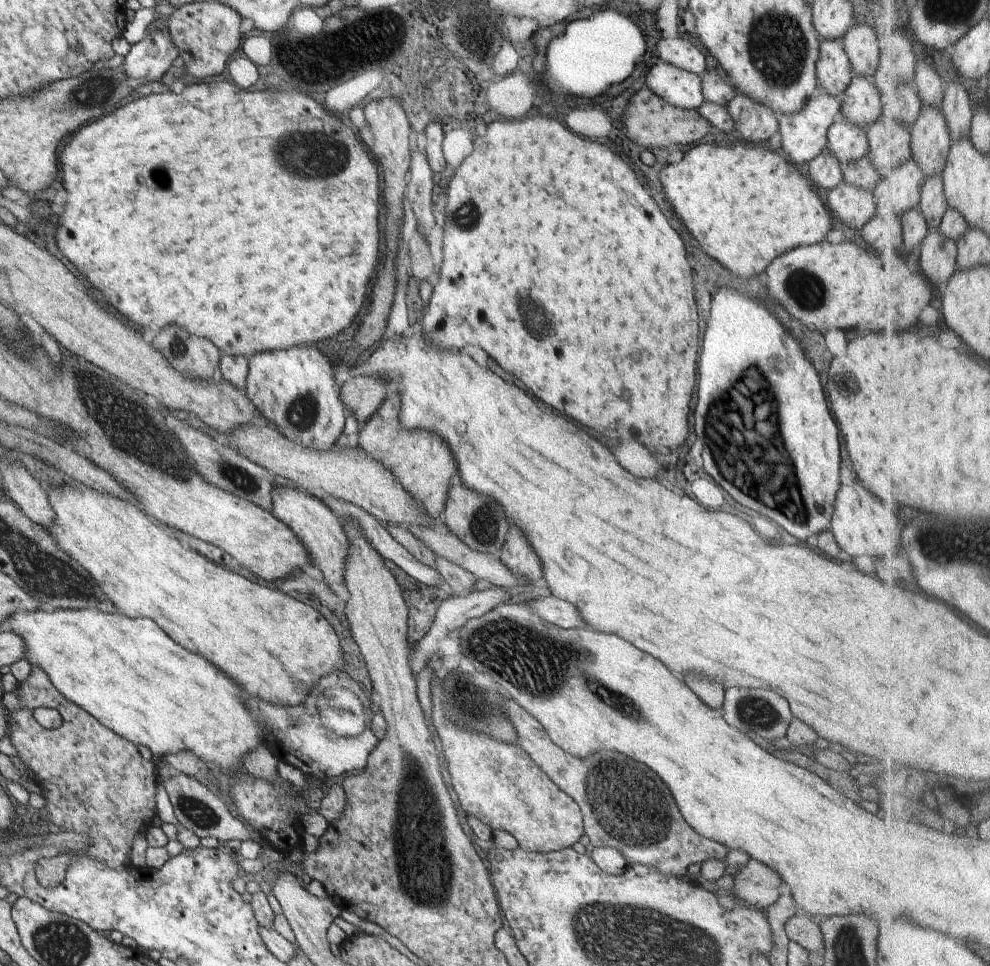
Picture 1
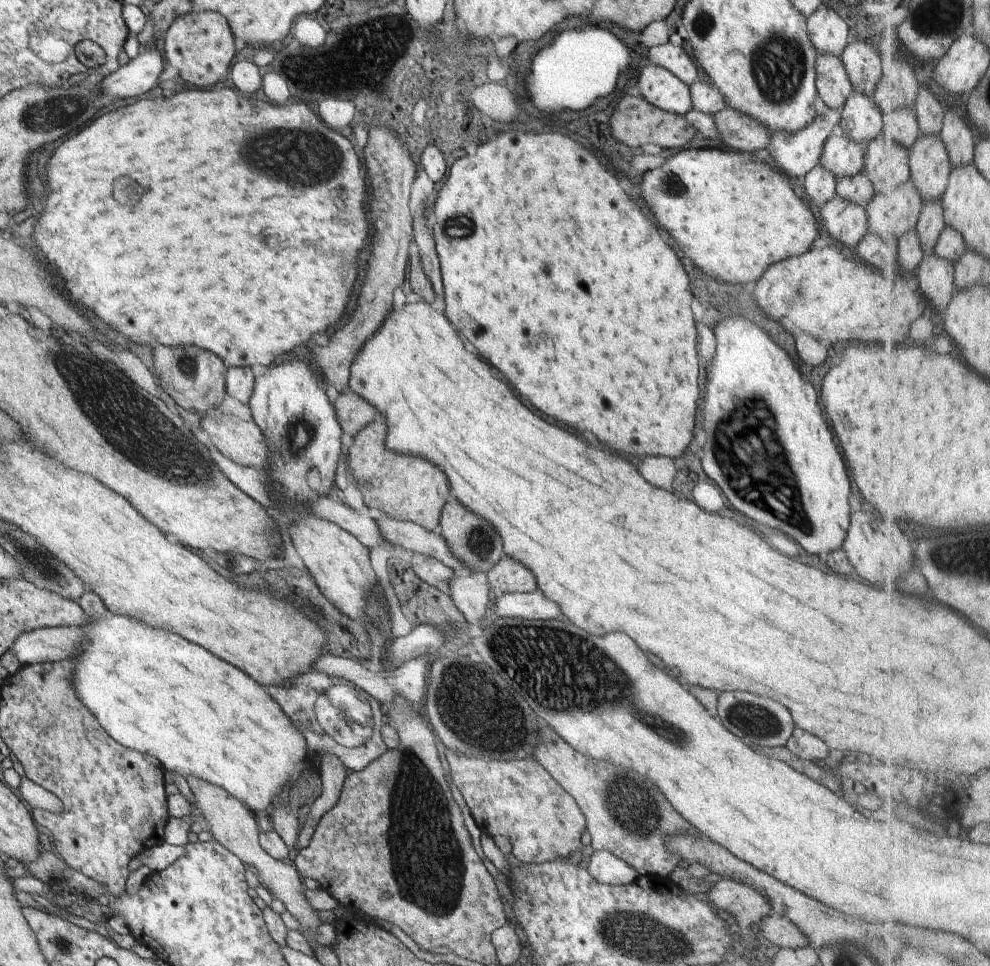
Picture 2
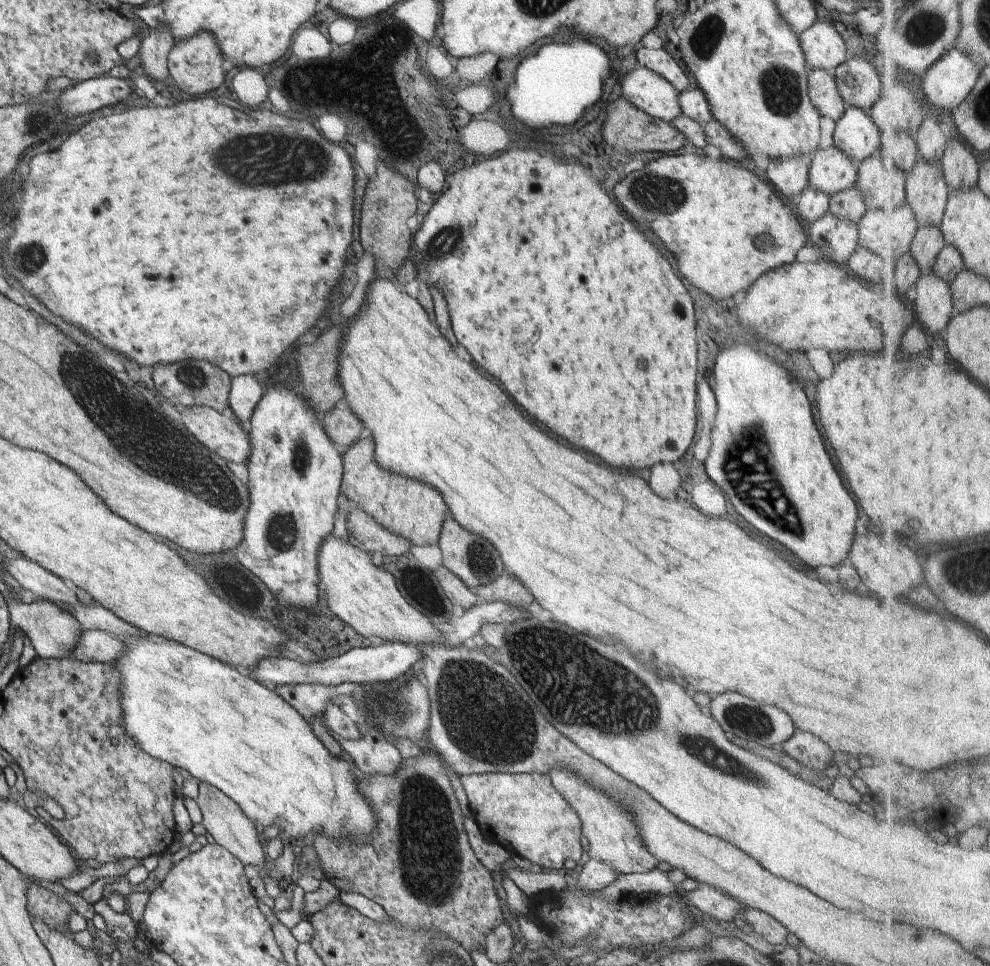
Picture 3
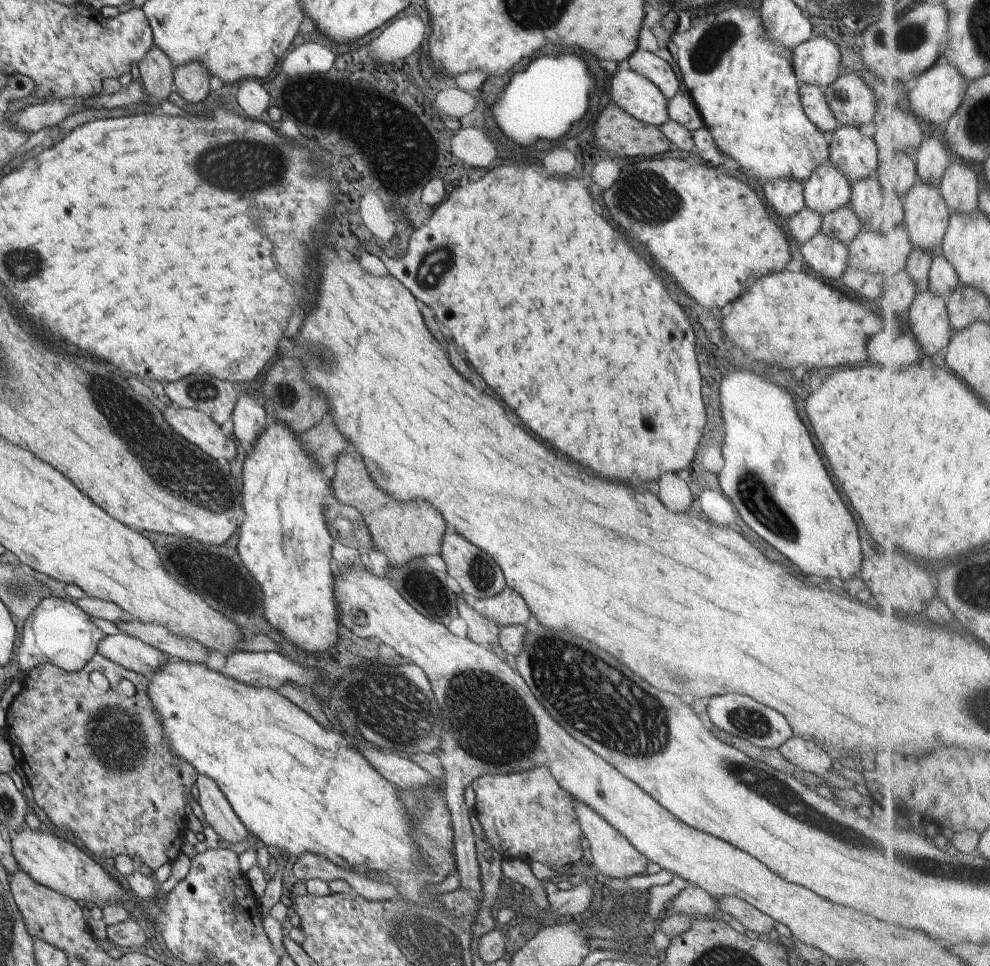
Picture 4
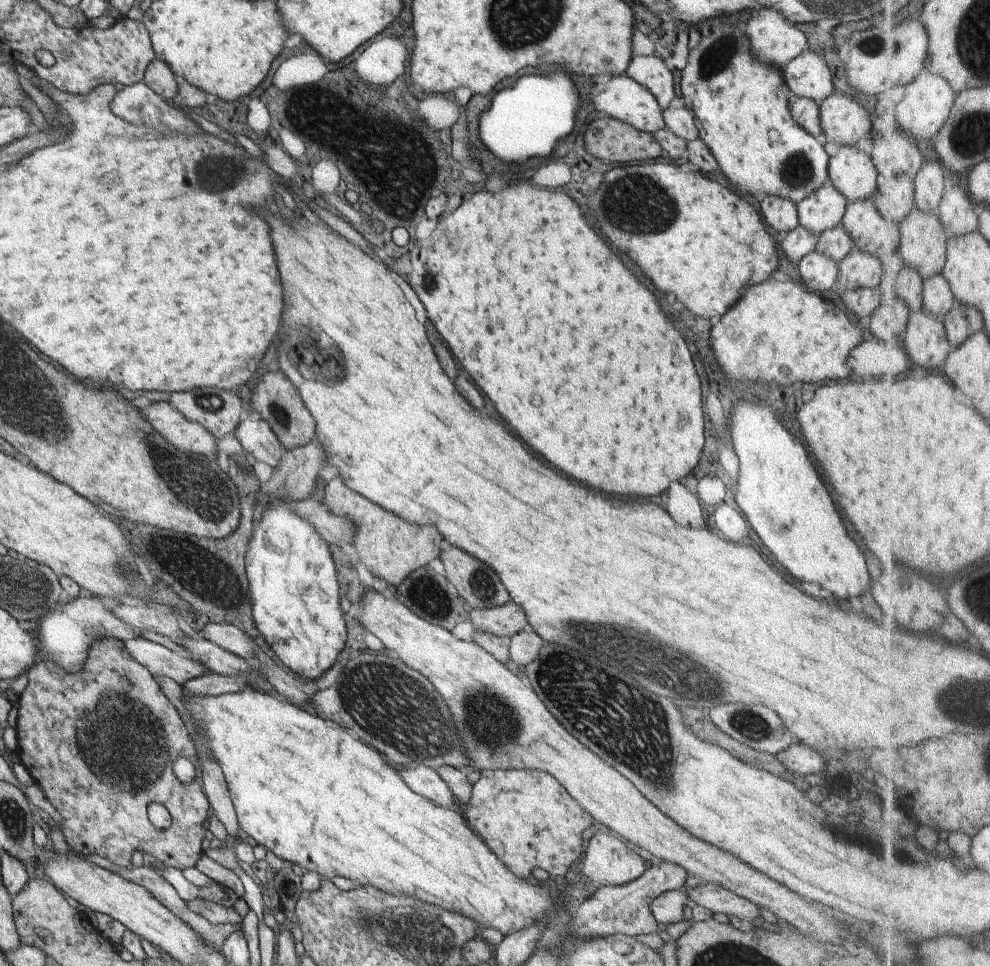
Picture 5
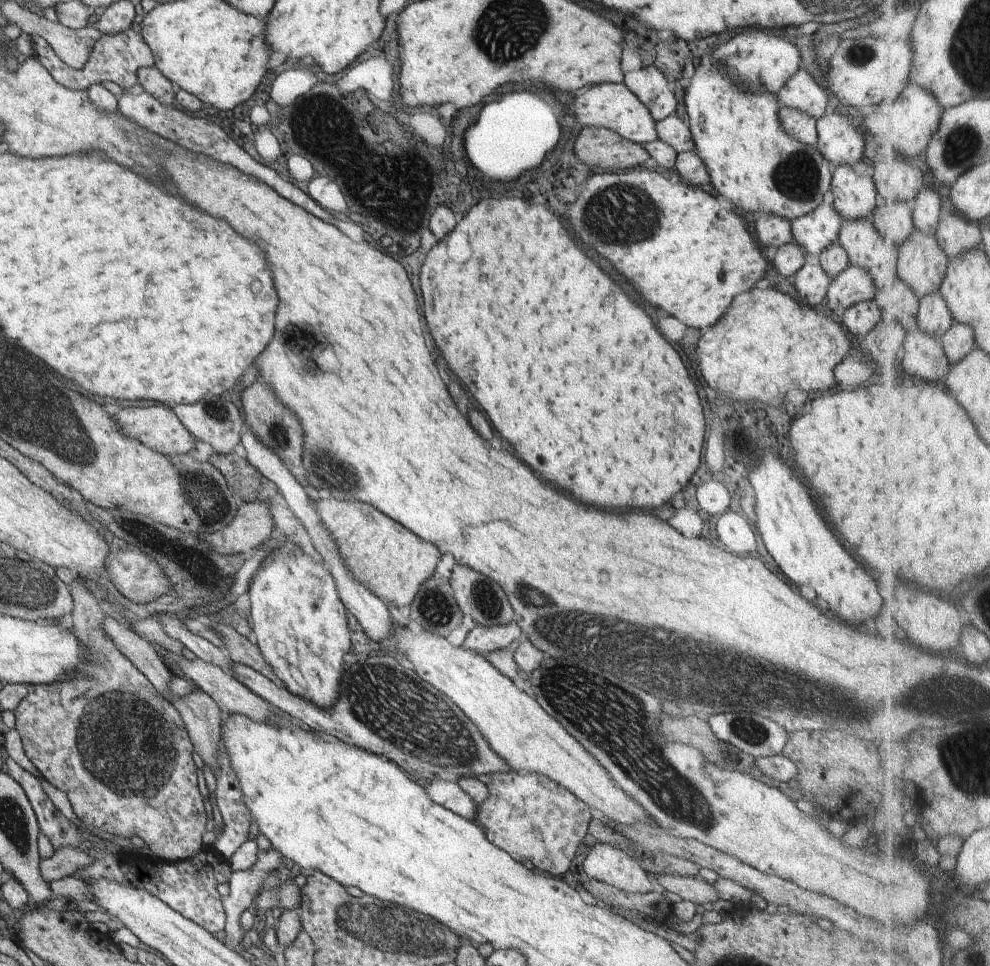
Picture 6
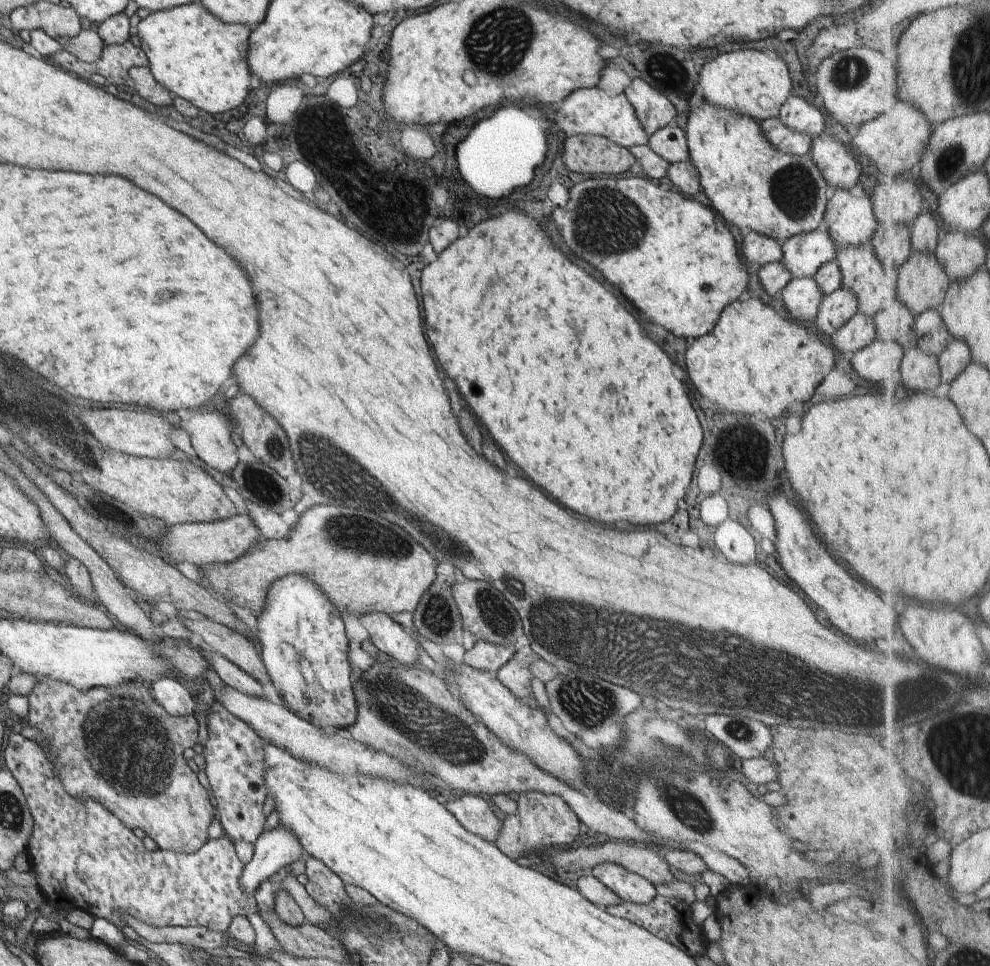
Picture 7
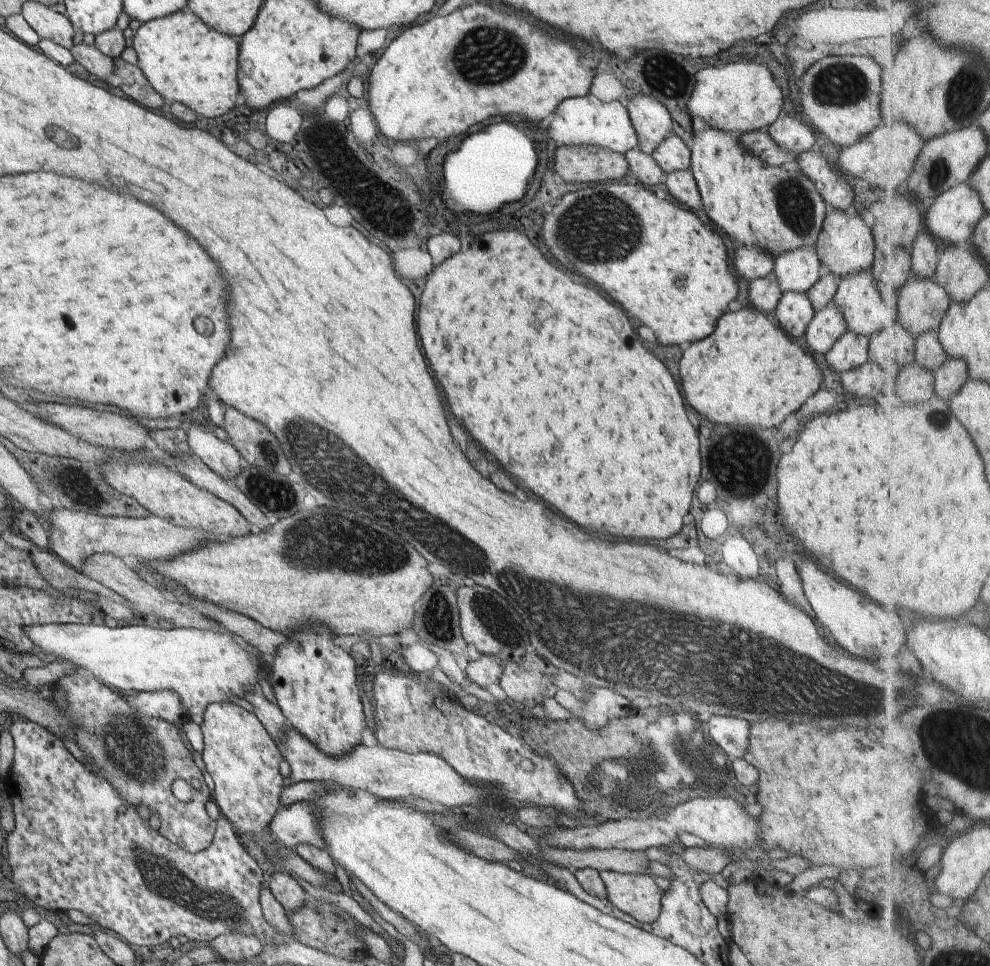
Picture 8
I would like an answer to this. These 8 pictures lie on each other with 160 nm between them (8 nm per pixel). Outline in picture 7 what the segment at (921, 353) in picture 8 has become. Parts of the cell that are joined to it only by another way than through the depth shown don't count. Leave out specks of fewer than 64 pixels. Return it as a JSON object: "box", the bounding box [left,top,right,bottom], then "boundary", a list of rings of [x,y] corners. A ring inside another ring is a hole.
{"box":[917,309,956,358],"boundary":[[[940,309],[924,312],[923,316],[918,318],[917,330],[919,333],[918,348],[928,355],[941,358],[956,340],[950,333]]]}

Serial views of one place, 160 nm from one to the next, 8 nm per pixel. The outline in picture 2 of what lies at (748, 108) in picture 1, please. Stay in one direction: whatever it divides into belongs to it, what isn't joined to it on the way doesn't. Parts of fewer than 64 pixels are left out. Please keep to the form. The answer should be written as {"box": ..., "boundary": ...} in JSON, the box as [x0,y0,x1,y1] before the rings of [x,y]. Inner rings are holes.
{"box":[713,106,771,153],"boundary":[[[728,106],[713,115],[713,119],[720,134],[718,138],[734,151],[754,153],[771,141],[764,125]]]}

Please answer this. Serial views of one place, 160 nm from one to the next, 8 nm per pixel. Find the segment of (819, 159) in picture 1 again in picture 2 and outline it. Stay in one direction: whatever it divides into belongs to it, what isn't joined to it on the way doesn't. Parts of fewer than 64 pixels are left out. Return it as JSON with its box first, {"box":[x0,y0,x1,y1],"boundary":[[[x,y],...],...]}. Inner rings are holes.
{"box":[804,165,838,206],"boundary":[[[816,165],[804,180],[804,190],[812,204],[822,206],[837,196],[838,179],[822,165]]]}

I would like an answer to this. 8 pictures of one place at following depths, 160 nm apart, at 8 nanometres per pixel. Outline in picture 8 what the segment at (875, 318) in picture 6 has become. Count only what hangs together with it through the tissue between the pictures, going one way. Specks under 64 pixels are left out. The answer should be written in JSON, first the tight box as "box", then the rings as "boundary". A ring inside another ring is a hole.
{"box":[825,331,869,374],"boundary":[[[847,331],[832,346],[832,350],[825,355],[825,359],[835,372],[842,374],[852,368],[863,366],[869,360],[868,348],[868,337]]]}

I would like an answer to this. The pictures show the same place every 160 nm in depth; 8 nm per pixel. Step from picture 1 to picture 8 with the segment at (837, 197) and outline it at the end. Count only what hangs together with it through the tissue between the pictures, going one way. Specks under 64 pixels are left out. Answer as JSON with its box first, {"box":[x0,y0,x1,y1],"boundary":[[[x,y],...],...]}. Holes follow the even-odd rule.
{"box":[774,292,815,338],"boundary":[[[784,292],[774,312],[774,322],[792,338],[805,335],[815,316],[814,306],[807,293]]]}

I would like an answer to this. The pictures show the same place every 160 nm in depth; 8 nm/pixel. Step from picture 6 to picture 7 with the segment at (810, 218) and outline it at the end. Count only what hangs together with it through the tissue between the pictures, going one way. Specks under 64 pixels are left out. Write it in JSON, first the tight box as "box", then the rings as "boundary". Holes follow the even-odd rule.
{"box":[781,227,837,279],"boundary":[[[822,227],[786,238],[782,250],[781,260],[786,268],[790,268],[792,279],[802,276],[813,278],[822,264],[837,256],[837,247],[830,236],[830,230]]]}

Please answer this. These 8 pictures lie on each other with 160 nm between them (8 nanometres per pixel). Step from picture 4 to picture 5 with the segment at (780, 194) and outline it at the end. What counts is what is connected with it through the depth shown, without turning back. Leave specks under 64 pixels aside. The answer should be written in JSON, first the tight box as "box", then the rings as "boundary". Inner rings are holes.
{"box":[760,196,799,232],"boundary":[[[763,196],[760,199],[760,212],[774,232],[788,232],[799,225],[797,206],[782,197]]]}

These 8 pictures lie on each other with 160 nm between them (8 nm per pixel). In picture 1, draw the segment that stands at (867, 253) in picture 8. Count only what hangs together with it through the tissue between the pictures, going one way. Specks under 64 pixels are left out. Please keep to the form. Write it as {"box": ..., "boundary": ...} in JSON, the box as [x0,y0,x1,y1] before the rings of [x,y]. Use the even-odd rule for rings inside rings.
{"box":[840,75,881,130],"boundary":[[[853,75],[841,96],[840,117],[866,130],[881,115],[881,100],[871,78]]]}

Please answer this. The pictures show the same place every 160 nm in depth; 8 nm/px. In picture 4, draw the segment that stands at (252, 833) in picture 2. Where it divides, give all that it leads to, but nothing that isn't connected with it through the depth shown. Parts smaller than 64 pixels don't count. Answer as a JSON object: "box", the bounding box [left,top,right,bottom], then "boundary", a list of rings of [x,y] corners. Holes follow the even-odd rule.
{"box":[195,775,250,842],"boundary":[[[199,775],[195,780],[202,812],[216,834],[228,842],[250,840],[246,837],[248,829],[232,810],[228,799],[214,780],[206,775]]]}

